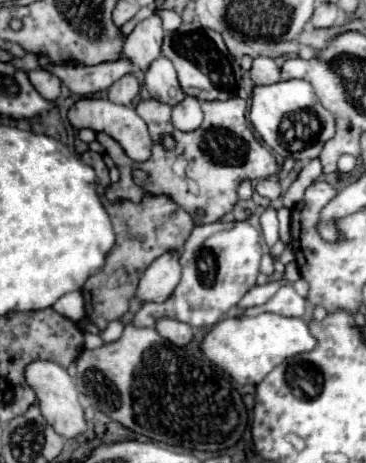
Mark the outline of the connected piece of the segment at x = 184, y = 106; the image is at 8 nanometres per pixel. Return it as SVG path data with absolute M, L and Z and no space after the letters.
M185 96L177 106L173 106L173 126L177 130L195 130L203 122L201 100Z

